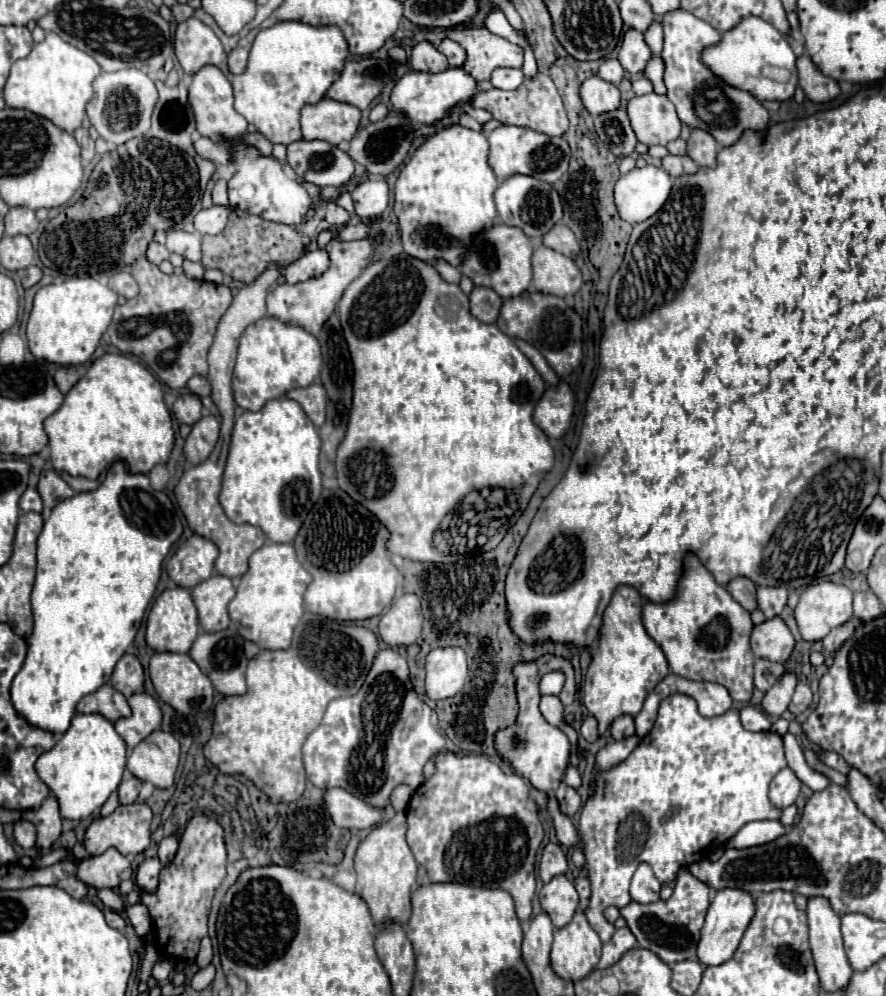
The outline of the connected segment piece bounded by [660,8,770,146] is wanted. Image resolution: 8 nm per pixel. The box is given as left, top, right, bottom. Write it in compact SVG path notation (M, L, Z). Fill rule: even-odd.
M678 8L666 12L662 18L664 28L664 84L668 88L668 100L676 106L678 118L690 128L704 128L712 132L720 146L734 144L740 134L748 128L764 130L770 122L764 106L748 92L740 92L738 88L730 88L720 82L704 64L700 64L700 52L720 40L720 32L716 32L708 22L692 16L690 12Z

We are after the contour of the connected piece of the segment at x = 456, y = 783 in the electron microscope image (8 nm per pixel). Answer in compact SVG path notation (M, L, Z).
M444 752L434 756L434 762L434 776L428 778L420 788L416 788L406 808L406 836L416 862L426 868L430 882L456 882L478 888L502 888L510 892L518 918L522 922L530 920L534 896L534 862L536 850L544 838L544 830L538 818L536 802L530 798L528 786L524 784L522 776L504 772L500 764L480 754L456 756L454 752Z

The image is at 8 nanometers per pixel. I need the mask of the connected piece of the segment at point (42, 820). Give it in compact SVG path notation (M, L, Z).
M48 796L38 810L28 810L22 814L24 820L36 826L36 848L48 850L62 832L62 818L58 812L56 796Z

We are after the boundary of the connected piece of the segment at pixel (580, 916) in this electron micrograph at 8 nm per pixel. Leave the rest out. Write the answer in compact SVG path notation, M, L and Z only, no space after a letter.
M576 912L572 922L554 932L552 942L552 970L560 978L582 980L598 964L602 942L594 928L588 924L584 912Z

